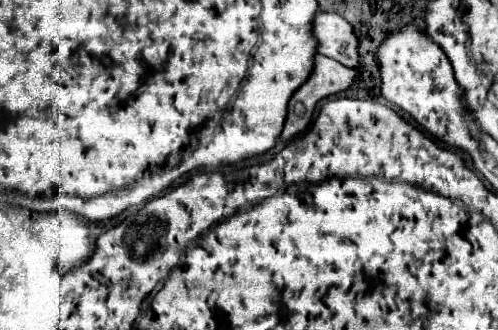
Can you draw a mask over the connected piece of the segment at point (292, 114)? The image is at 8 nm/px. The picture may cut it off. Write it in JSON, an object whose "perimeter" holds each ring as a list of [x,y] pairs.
{"perimeter":[[[317,54],[309,78],[305,80],[303,86],[299,86],[299,88],[293,92],[293,96],[291,96],[291,100],[289,100],[289,114],[287,114],[283,132],[281,132],[281,140],[289,142],[293,136],[305,132],[305,130],[307,130],[307,124],[311,122],[311,116],[313,116],[313,110],[315,110],[317,102],[323,100],[325,96],[331,96],[331,94],[337,94],[337,92],[349,88],[355,78],[357,78],[357,70],[347,68],[347,66],[341,66],[337,60],[327,58],[327,56],[323,56],[323,54]]]}

